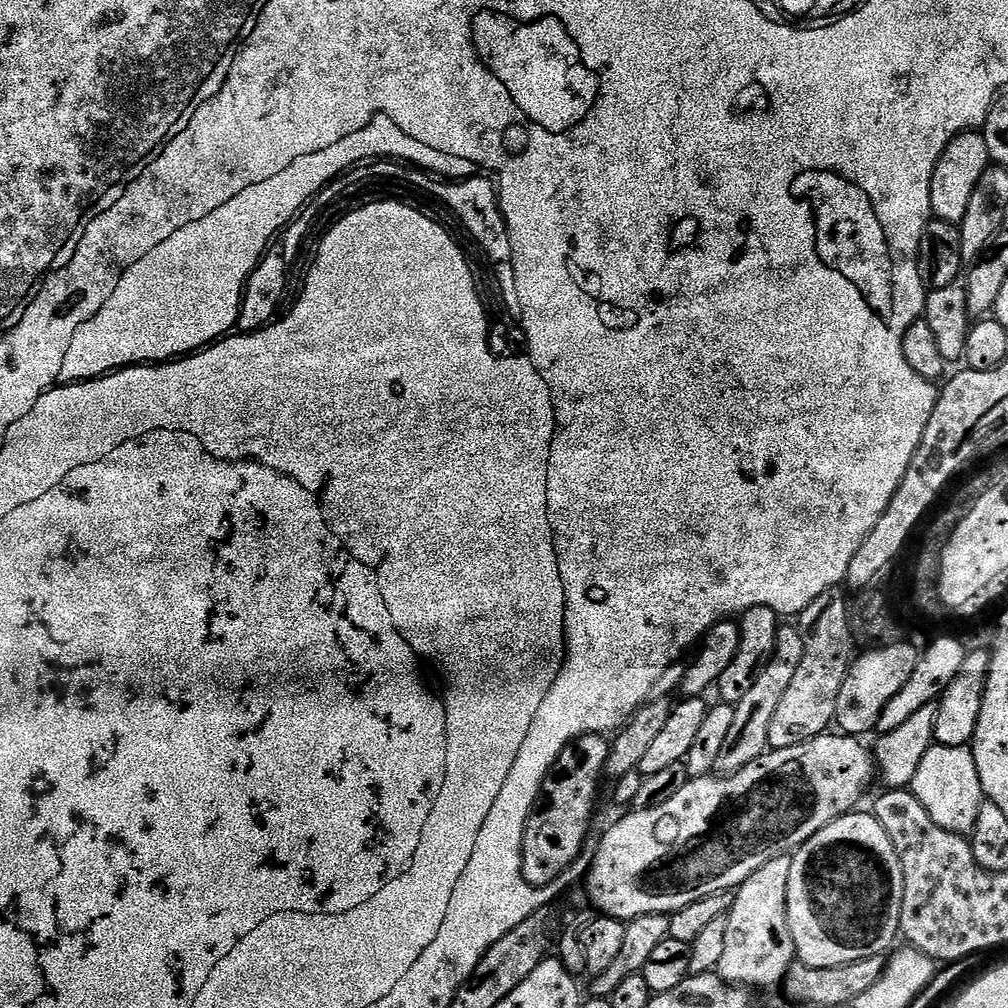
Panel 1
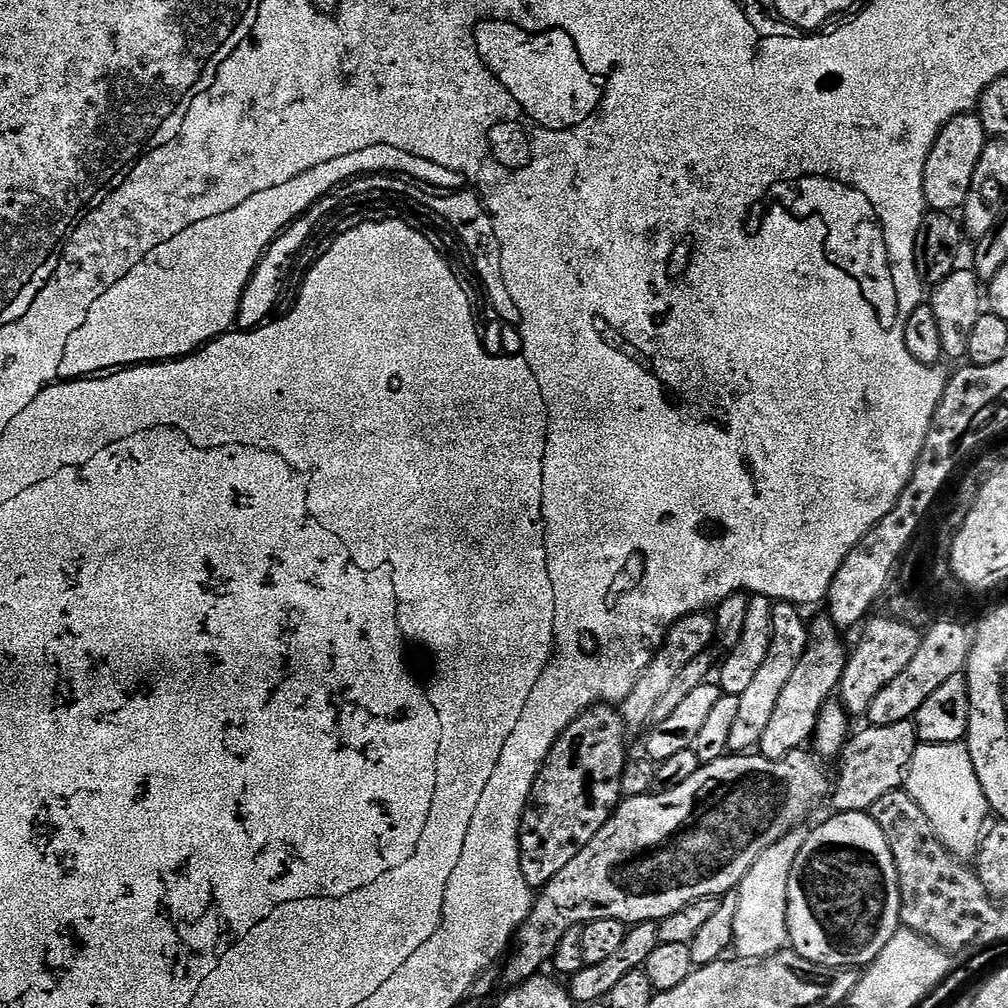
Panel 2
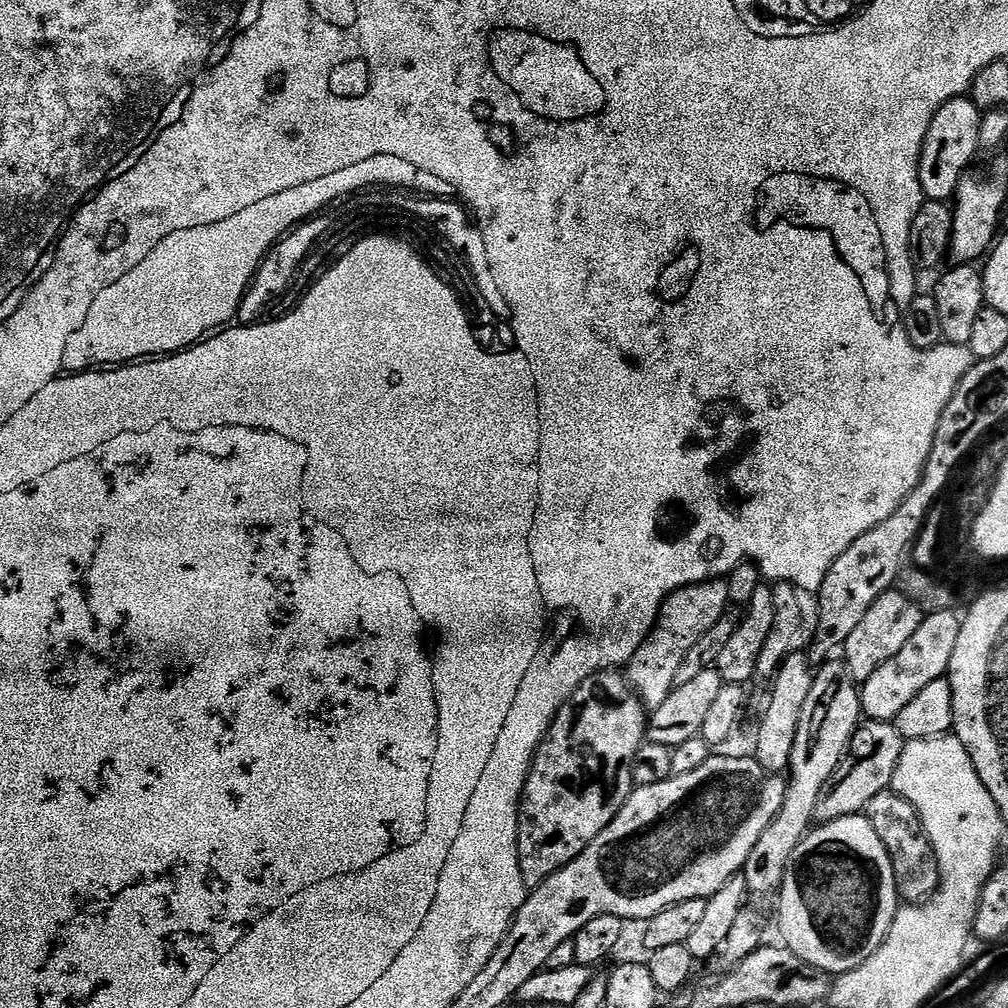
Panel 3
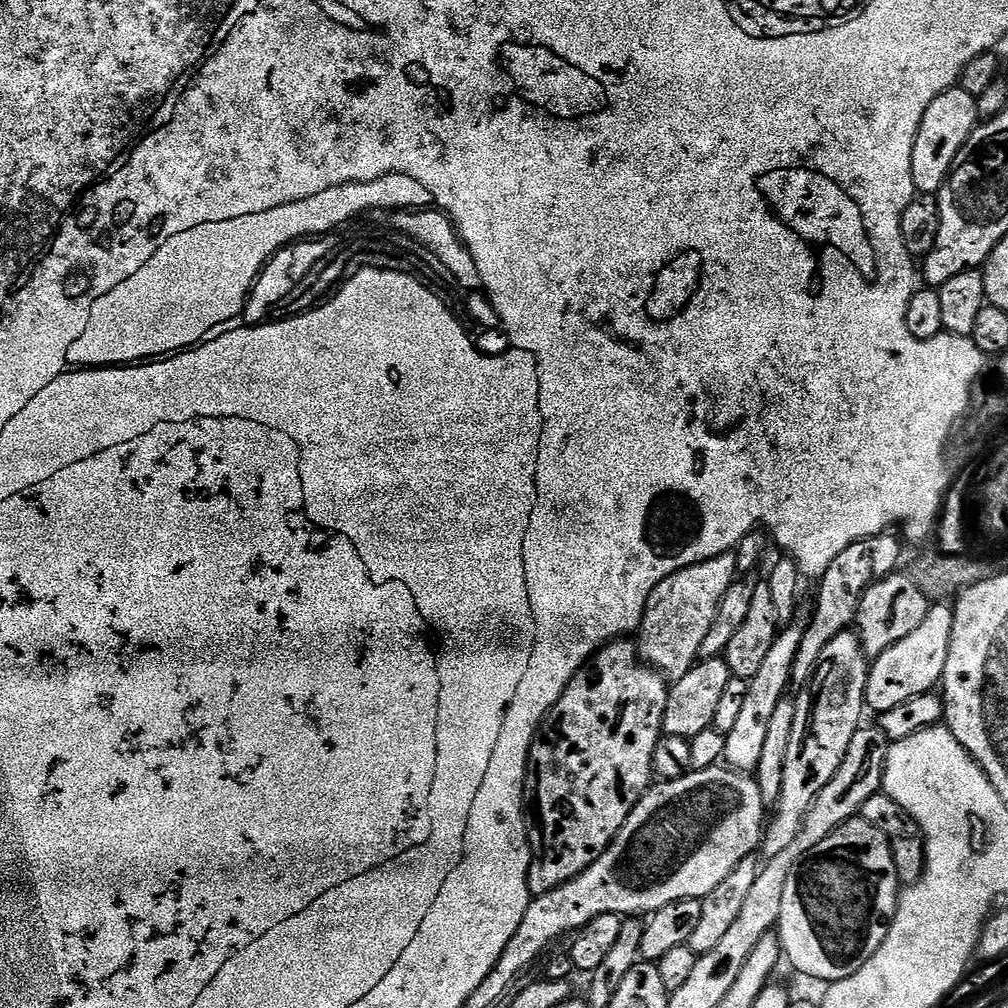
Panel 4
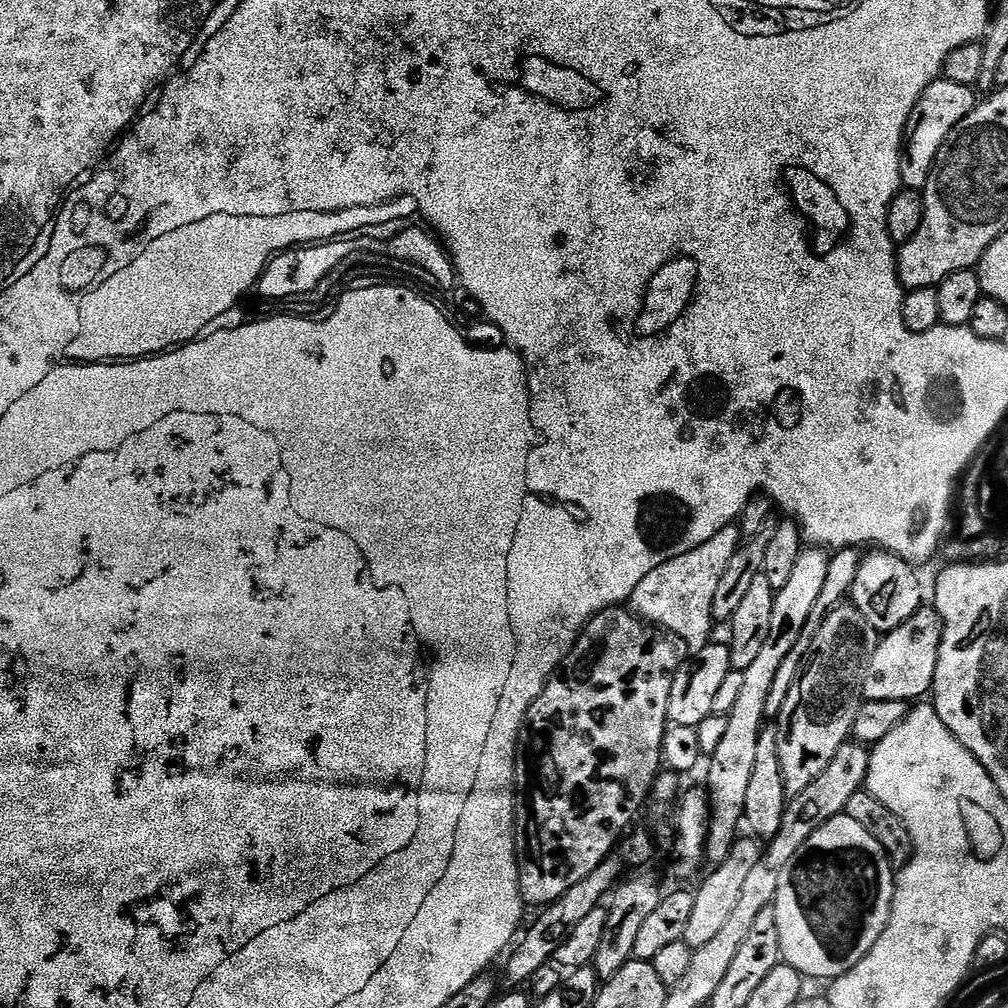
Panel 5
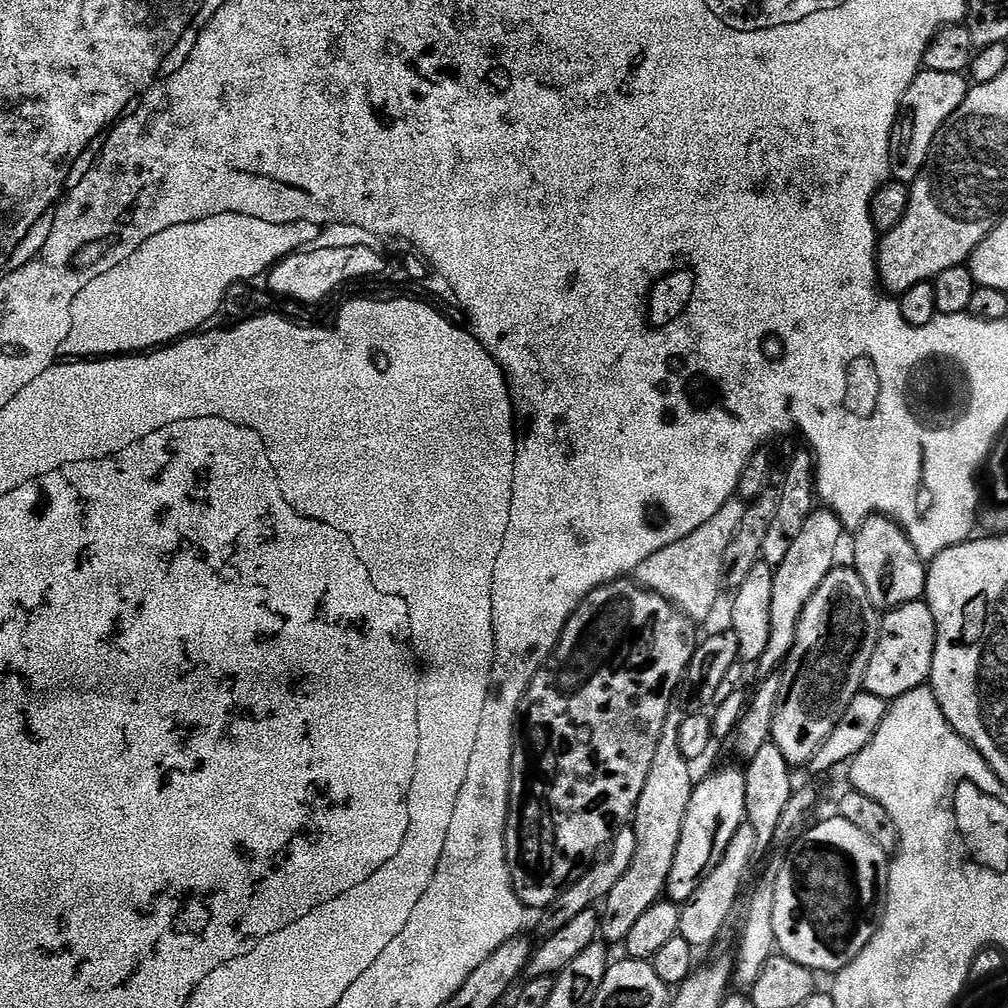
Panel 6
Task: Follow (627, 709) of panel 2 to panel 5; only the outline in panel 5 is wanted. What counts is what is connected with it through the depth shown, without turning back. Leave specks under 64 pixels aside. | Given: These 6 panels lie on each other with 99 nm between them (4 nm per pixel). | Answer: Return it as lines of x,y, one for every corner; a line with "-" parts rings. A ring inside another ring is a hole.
737,525
723,527
702,546
678,558
670,558
662,566
650,570
634,590
630,604
641,620
671,632
689,653
695,654
711,643
713,598
732,556
742,544

